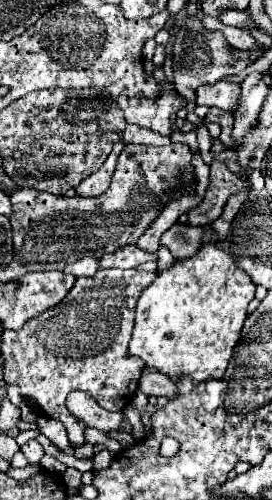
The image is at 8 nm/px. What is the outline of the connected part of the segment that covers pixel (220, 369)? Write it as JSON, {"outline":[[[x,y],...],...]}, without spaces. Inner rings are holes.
{"outline":[[[206,243],[198,255],[174,261],[170,269],[160,271],[158,279],[154,279],[142,291],[136,305],[136,327],[130,339],[130,355],[140,357],[146,367],[158,369],[172,381],[186,375],[190,375],[196,385],[208,379],[222,379],[232,351],[240,339],[240,331],[246,319],[246,307],[254,299],[254,291],[256,285],[242,269],[236,267],[232,255],[216,249],[214,243]]]}

